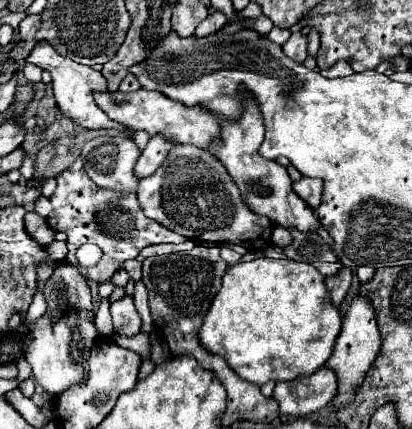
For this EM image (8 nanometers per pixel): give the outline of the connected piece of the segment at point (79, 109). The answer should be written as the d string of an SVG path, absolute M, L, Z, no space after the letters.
M36 43L36 49L28 55L26 59L28 63L34 63L38 65L40 69L48 71L52 75L52 89L54 89L54 97L56 97L56 103L58 103L58 109L62 111L64 117L72 119L74 123L78 123L82 129L118 129L118 131L128 131L130 135L134 135L132 129L112 121L94 101L92 93L94 91L108 91L106 87L106 81L102 77L100 71L92 69L92 67L86 67L86 65L80 65L68 57L62 57L58 55L52 47L48 47L48 43Z

